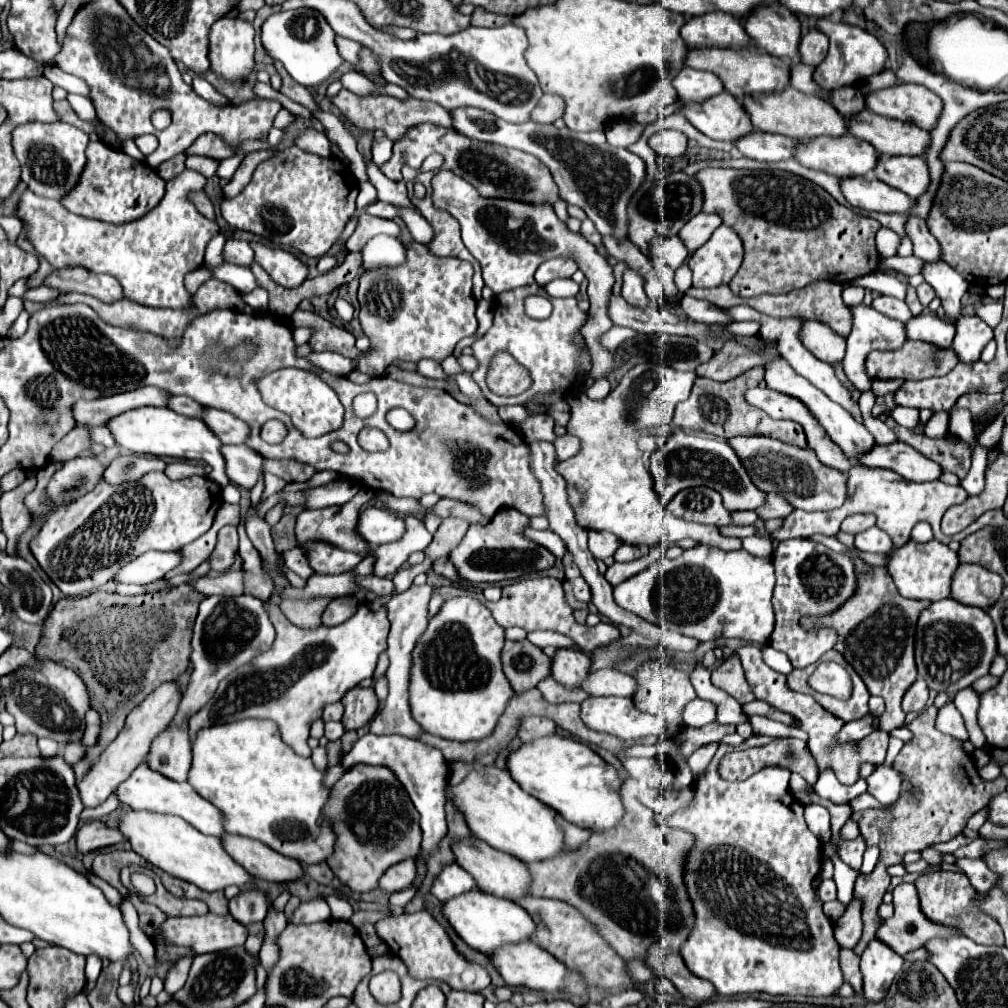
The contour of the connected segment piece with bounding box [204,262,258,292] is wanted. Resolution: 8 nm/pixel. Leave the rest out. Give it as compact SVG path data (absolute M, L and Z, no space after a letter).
M222 262L216 268L212 268L208 264L204 264L204 268L210 270L210 274L214 278L224 280L226 284L234 286L240 292L252 292L258 286L256 280L254 280L254 274L248 268L244 268L244 266L236 266L236 264L230 264L230 262Z

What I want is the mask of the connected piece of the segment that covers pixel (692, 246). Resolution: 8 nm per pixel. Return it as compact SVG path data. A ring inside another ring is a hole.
M696 214L690 222L686 222L686 226L678 232L678 238L684 242L684 246L688 248L688 252L696 252L710 236L712 232L720 226L720 218L716 218L714 214Z

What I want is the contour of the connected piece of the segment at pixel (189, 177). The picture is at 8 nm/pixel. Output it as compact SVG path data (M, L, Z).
M184 168L184 172L180 172L176 178L166 182L166 194L158 202L158 206L154 206L142 218L126 222L126 224L108 224L102 220L76 216L76 214L64 210L64 206L60 206L58 200L36 196L30 190L26 190L24 196L20 198L20 204L14 212L14 216L26 226L26 238L30 240L34 250L40 256L44 256L56 270L80 266L80 268L86 268L88 272L112 274L122 284L124 296L128 300L134 300L134 302L146 304L146 306L154 306L154 308L186 308L186 306L190 306L190 294L186 292L182 280L188 272L202 266L202 256L204 256L206 244L218 232L218 224L206 220L194 208L194 204L188 200L190 192L204 190L204 186L206 186L206 178L200 172Z

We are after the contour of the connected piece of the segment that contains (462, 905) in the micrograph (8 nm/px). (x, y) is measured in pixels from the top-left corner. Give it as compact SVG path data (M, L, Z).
M468 890L464 894L458 894L456 898L450 898L442 904L442 916L448 920L448 924L456 930L456 934L470 946L480 952L496 950L508 942L522 942L530 940L530 934L534 930L534 922L528 916L524 908L520 908L516 902L498 898L494 894L482 892L482 890Z

